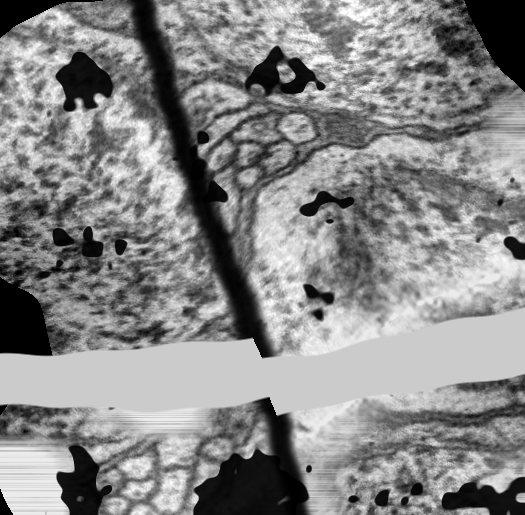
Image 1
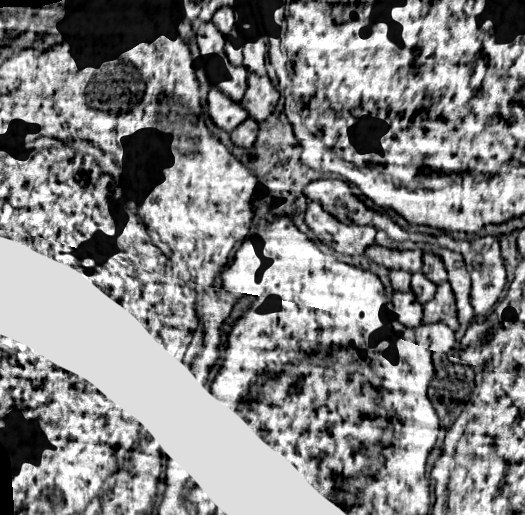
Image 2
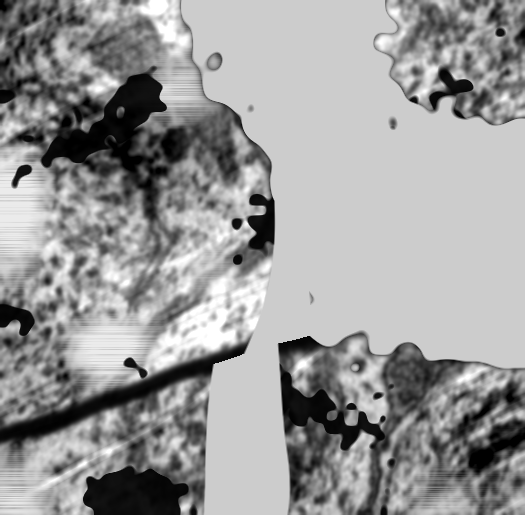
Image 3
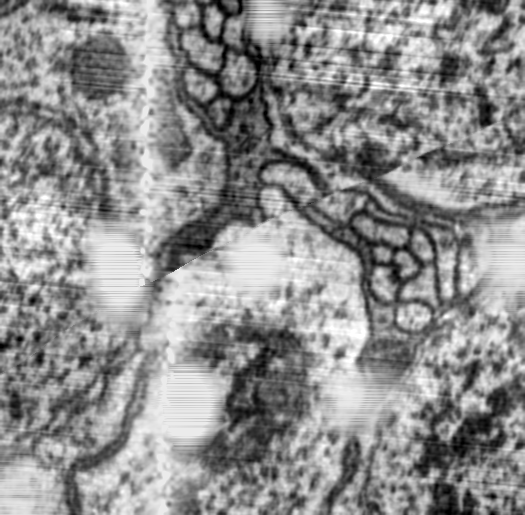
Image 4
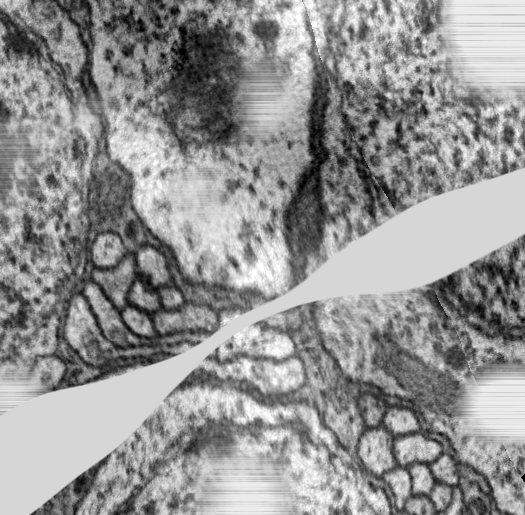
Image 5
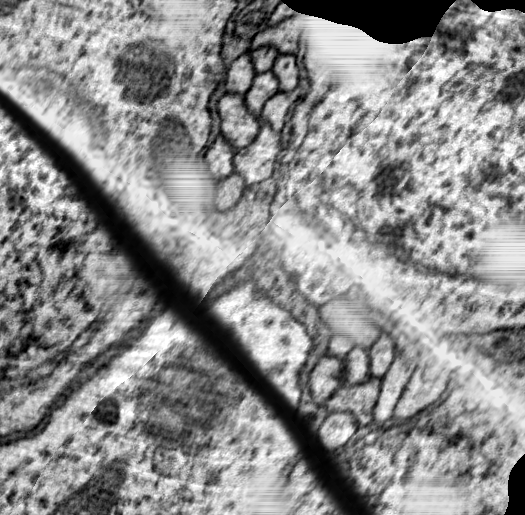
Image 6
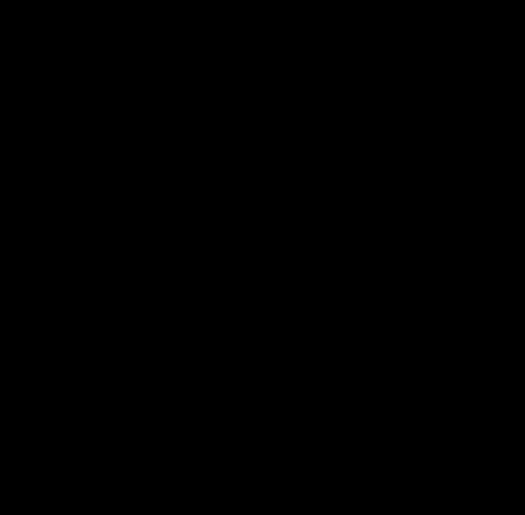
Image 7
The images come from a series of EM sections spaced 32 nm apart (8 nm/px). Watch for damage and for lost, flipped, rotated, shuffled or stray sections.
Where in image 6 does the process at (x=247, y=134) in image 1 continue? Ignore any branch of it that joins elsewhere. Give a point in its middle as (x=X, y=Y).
(x=362, y=400)

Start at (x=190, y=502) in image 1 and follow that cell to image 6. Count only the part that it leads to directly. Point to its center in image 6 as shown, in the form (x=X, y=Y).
(x=219, y=159)

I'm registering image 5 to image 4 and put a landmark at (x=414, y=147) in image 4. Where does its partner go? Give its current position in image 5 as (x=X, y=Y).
(x=189, y=477)

